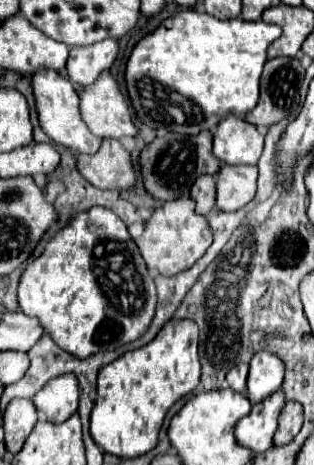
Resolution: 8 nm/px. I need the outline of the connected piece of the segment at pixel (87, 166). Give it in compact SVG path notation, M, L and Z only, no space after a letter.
M103 139L95 155L77 155L77 169L97 189L131 191L137 181L131 153L115 139Z

